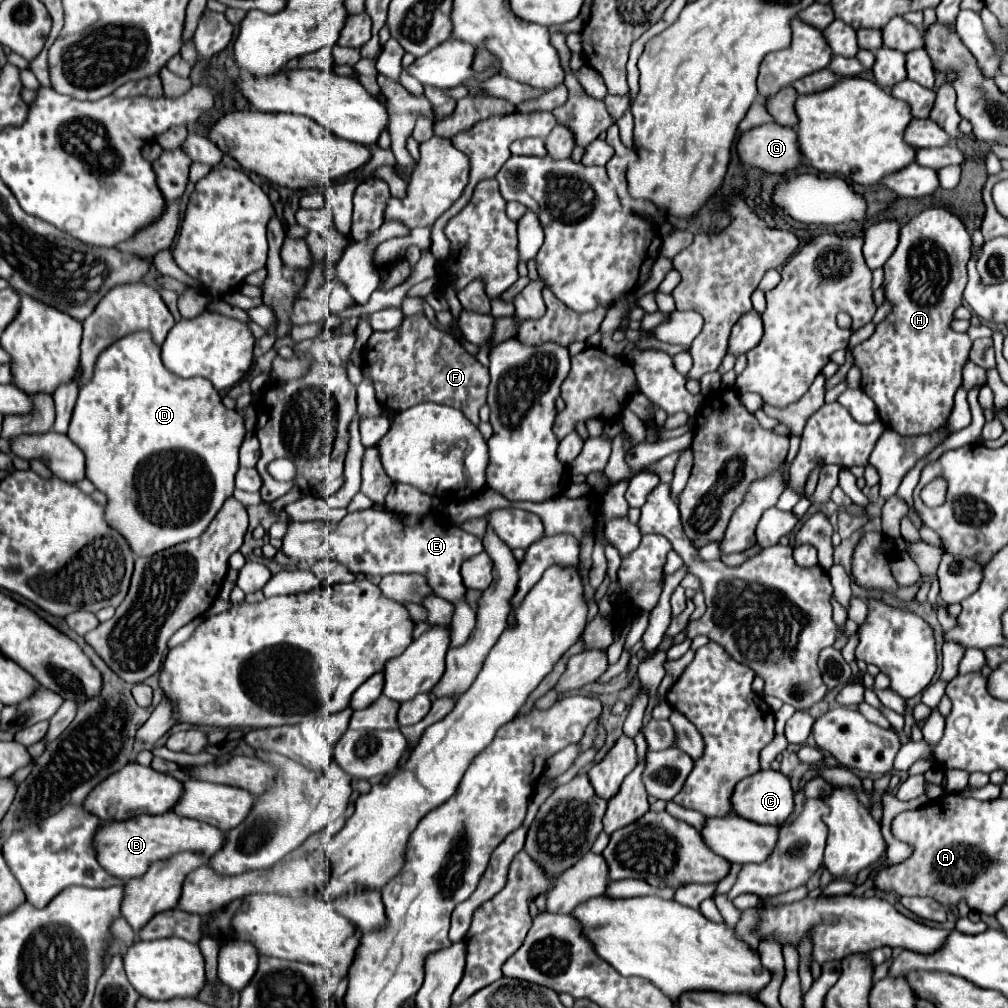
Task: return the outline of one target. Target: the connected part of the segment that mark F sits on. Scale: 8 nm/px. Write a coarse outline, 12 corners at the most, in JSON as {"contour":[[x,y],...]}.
{"contour":[[424,314],[372,332],[364,374],[392,412],[478,426],[488,368]]}

